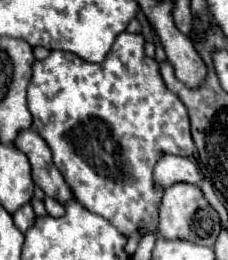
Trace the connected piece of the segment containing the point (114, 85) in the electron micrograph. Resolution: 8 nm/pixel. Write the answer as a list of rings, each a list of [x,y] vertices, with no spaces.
[[[123,32],[99,64],[85,62],[73,52],[51,50],[45,60],[33,62],[33,76],[27,88],[27,108],[33,116],[33,128],[49,144],[53,164],[65,178],[75,200],[89,212],[107,218],[125,236],[131,236],[137,228],[143,234],[157,230],[159,202],[163,196],[163,190],[153,186],[153,166],[157,160],[163,154],[191,156],[195,152],[187,108],[165,86],[157,60],[145,56],[143,42],[141,34]]]

